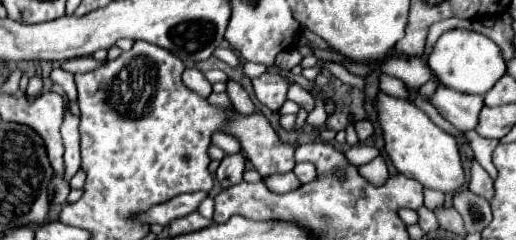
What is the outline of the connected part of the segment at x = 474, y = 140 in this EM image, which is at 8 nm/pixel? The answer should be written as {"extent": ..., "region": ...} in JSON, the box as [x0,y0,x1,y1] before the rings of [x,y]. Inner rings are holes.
{"extent":[465,131,497,179],"region":[[[467,131],[465,133],[465,137],[471,141],[471,149],[473,149],[473,153],[475,153],[475,159],[481,163],[481,167],[495,179],[497,177],[497,169],[495,169],[495,165],[491,163],[491,153],[493,153],[493,149],[497,147],[497,139],[485,139],[485,137],[481,137],[479,133],[475,133],[475,131]]]}

